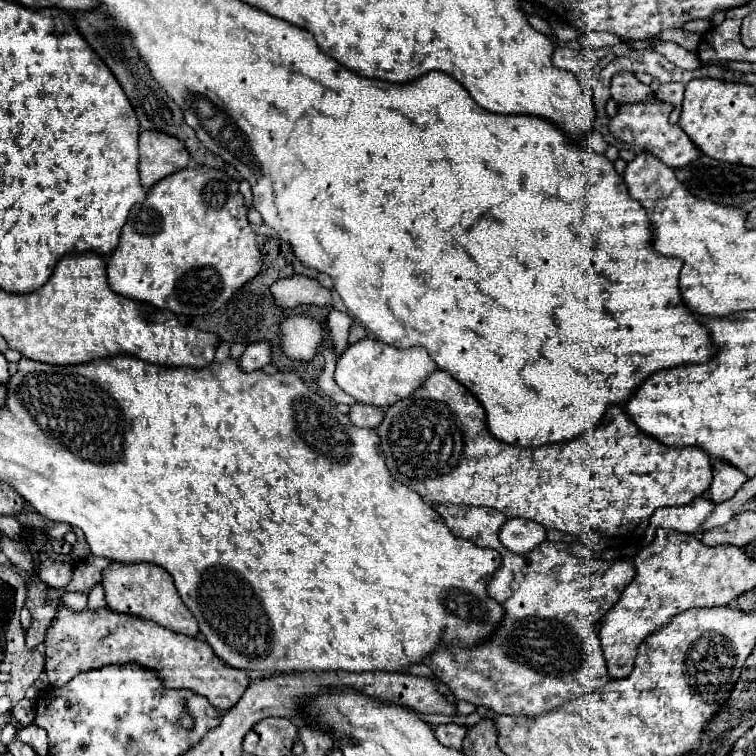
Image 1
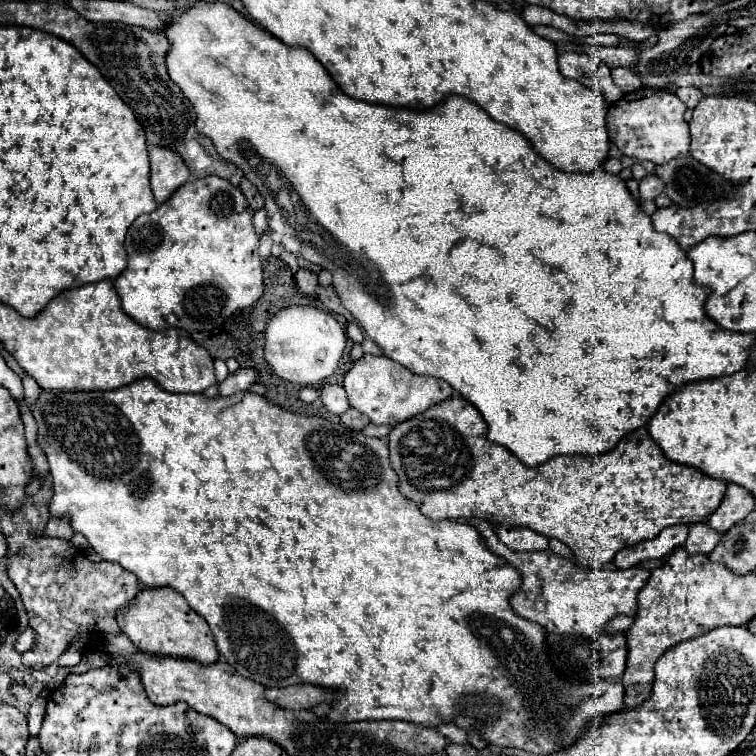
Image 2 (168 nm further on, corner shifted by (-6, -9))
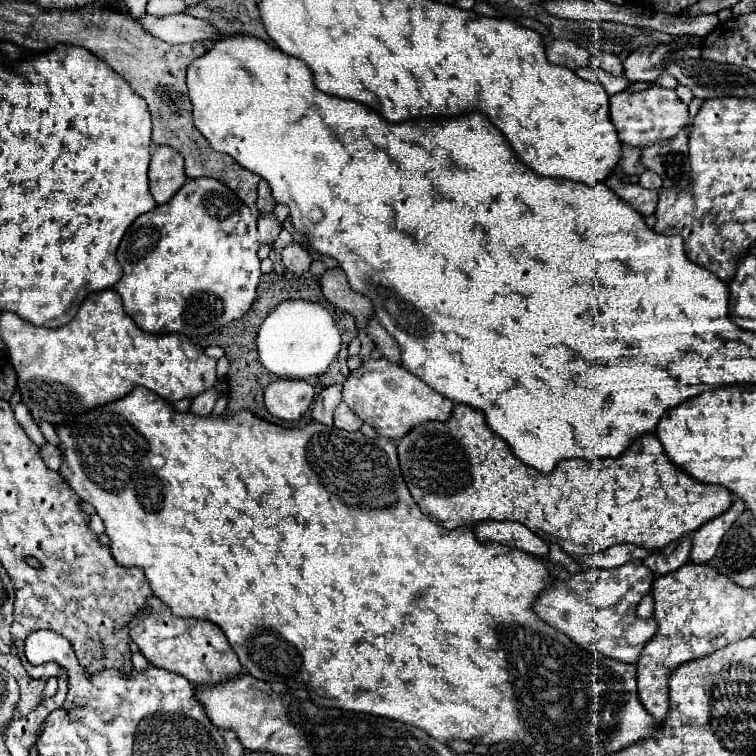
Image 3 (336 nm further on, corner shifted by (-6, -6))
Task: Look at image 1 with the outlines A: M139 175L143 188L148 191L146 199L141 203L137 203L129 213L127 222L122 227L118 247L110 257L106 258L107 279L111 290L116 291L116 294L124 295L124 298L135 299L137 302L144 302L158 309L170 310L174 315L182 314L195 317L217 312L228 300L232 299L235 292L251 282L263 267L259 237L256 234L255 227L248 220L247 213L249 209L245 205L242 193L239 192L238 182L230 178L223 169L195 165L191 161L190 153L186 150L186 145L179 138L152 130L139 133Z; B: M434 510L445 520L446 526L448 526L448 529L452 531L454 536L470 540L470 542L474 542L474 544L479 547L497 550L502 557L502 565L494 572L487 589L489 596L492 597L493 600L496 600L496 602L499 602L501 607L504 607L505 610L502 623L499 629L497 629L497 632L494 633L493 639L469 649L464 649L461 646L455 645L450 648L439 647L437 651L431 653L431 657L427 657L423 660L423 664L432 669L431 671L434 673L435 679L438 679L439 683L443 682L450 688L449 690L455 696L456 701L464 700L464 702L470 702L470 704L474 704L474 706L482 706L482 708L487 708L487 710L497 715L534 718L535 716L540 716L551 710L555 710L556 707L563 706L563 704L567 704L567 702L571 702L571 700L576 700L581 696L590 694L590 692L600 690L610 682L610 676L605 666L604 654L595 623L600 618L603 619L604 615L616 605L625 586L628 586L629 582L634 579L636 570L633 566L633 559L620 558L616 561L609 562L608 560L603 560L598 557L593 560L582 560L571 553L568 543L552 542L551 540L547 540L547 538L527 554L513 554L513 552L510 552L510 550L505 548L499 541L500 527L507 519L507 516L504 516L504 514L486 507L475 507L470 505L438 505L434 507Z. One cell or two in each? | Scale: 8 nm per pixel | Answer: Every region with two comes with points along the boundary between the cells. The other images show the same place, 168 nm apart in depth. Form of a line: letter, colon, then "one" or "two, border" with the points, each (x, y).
A: two, border (192, 163), (163, 177), (147, 189)
B: one

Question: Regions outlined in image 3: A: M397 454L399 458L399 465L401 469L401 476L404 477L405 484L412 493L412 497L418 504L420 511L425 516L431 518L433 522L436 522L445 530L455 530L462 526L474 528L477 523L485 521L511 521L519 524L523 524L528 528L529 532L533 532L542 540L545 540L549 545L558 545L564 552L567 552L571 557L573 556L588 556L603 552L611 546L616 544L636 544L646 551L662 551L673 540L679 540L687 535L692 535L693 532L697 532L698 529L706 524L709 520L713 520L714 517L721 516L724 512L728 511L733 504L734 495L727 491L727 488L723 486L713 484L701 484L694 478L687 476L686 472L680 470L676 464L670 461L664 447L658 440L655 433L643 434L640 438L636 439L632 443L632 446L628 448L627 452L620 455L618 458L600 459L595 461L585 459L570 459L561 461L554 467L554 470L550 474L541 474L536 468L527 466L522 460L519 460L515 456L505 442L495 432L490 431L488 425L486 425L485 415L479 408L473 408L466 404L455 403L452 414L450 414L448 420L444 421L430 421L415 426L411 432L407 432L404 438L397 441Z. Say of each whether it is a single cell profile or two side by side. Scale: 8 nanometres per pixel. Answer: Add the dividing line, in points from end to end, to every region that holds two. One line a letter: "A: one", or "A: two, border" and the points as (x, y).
A: one

